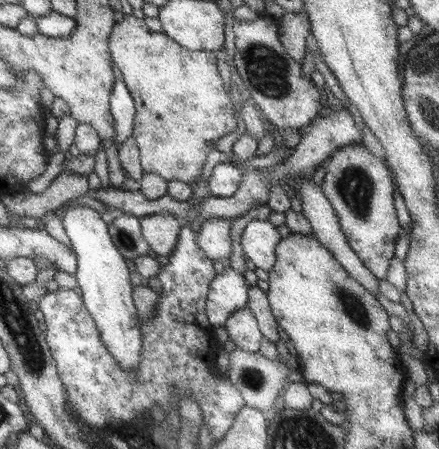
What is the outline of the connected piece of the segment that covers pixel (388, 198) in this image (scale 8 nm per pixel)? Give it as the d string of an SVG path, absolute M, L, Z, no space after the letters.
M351 143L332 151L319 185L338 219L346 243L376 280L386 278L399 233L392 202L393 177L385 165L362 144Z

